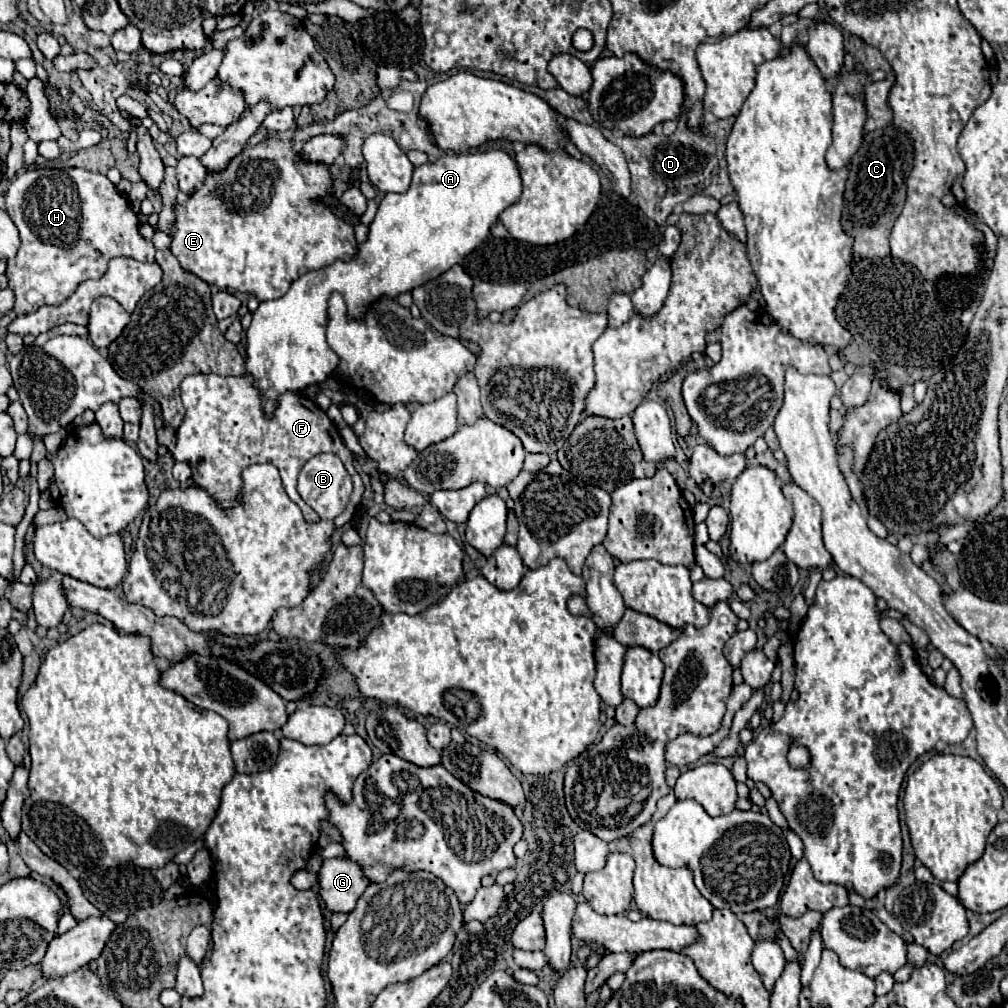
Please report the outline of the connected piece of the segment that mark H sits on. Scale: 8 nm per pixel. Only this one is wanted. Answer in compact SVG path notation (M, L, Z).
M27 168L23 174L19 174L11 182L11 186L9 186L7 194L5 194L5 210L9 212L13 224L17 226L17 230L21 234L21 248L19 248L15 258L7 260L7 272L5 272L7 278L9 278L9 288L15 292L15 308L13 310L19 316L31 314L31 312L35 312L37 308L41 308L45 304L61 304L65 298L69 298L77 290L77 286L81 282L85 282L85 280L99 280L107 272L107 262L111 258L115 258L115 256L131 256L131 258L141 260L141 262L155 262L155 248L153 248L153 244L149 240L141 238L141 234L139 234L139 220L137 220L135 212L131 210L129 200L123 194L119 194L117 188L103 174L89 172L85 168Z

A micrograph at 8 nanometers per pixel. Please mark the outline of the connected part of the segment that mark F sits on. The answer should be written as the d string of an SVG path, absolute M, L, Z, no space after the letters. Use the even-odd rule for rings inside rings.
M193 374L181 382L181 400L185 418L177 428L171 456L177 462L187 462L191 468L197 468L197 486L205 488L219 502L219 506L227 508L237 502L243 468L259 462L271 462L279 468L285 492L293 502L299 504L305 520L319 522L319 514L309 504L305 504L297 492L297 474L311 456L333 452L341 458L353 478L351 500L345 512L335 518L335 528L341 528L351 520L357 504L361 502L363 482L353 468L351 452L343 444L339 430L311 398L305 398L297 392L283 392L275 400L273 416L267 416L263 412L263 392L259 386L255 386L251 376L225 378L217 374Z

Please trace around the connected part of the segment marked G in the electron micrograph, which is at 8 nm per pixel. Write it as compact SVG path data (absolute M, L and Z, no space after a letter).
M347 858L325 860L319 870L319 896L331 912L351 912L369 884L359 864Z

